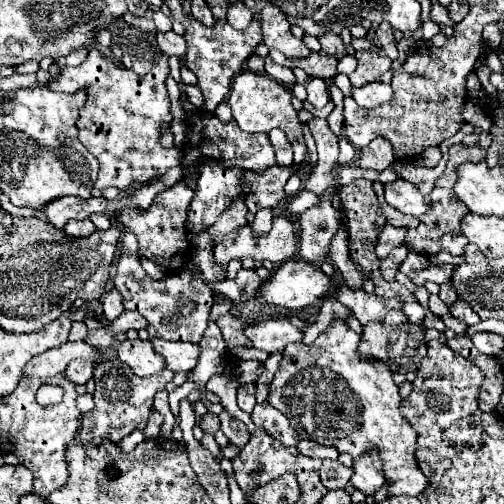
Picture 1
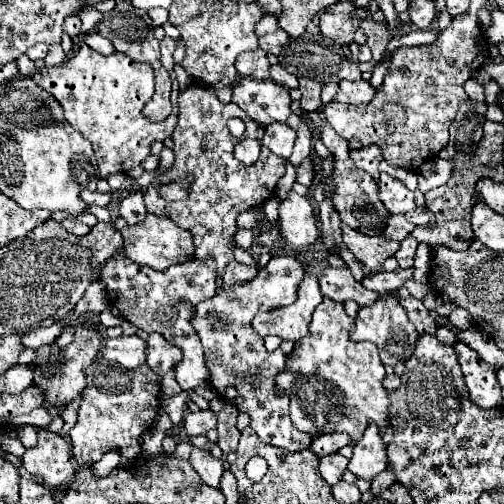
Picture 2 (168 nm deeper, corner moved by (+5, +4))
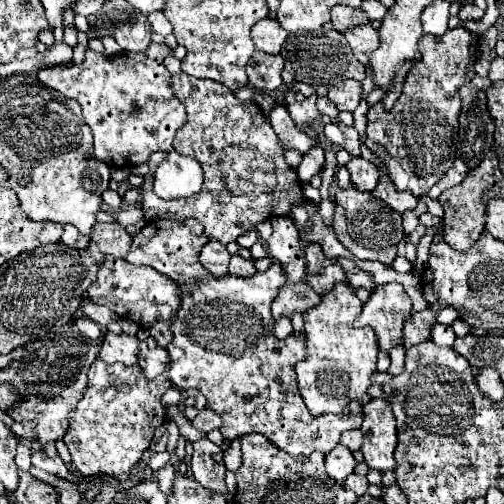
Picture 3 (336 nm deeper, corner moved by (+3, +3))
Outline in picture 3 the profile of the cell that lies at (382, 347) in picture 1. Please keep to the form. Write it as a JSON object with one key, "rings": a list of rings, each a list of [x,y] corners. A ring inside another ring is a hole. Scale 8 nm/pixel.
{"rings":[[[383,284],[373,290],[367,304],[363,306],[363,312],[355,320],[355,324],[357,324],[357,328],[371,326],[375,330],[375,334],[379,336],[379,348],[383,352],[389,352],[395,344],[403,342],[403,324],[409,316],[411,316],[411,298],[403,290],[403,286],[401,284]]]}

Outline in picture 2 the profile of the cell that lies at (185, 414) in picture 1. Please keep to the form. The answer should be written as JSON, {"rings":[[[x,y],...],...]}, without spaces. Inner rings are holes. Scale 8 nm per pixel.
{"rings":[[[107,259],[99,277],[107,285],[109,303],[113,303],[121,315],[147,333],[161,333],[169,343],[183,349],[183,363],[177,365],[175,375],[181,389],[193,389],[209,385],[209,371],[205,365],[203,347],[195,329],[191,327],[193,309],[203,299],[215,295],[215,261],[185,261],[183,265],[171,265],[167,271],[155,271],[141,267],[129,259]]]}

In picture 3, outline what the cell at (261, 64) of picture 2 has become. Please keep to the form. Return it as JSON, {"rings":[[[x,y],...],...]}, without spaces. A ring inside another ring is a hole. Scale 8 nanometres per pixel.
{"rings":[[[255,50],[255,54],[249,58],[249,64],[247,64],[249,82],[259,92],[273,92],[273,90],[277,90],[283,84],[283,80],[281,80],[283,64],[285,64],[283,56],[273,56],[273,54]]]}

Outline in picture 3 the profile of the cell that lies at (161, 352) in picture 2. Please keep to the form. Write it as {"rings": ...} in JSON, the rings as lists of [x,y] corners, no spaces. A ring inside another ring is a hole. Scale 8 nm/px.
{"rings":[[[149,336],[139,344],[137,364],[145,372],[145,378],[153,380],[157,374],[165,372],[165,368],[169,364],[169,354],[167,354],[165,348],[157,346],[157,342]]]}

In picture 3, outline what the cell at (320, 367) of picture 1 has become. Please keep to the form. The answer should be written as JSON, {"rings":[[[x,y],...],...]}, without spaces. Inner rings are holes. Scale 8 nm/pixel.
{"rings":[[[337,284],[333,292],[321,296],[321,304],[303,312],[305,334],[307,334],[307,354],[297,364],[299,392],[313,416],[325,412],[341,414],[351,400],[367,404],[371,398],[367,388],[371,386],[371,374],[377,372],[377,342],[375,332],[367,328],[353,328],[353,320],[361,314],[361,300],[355,288]]]}

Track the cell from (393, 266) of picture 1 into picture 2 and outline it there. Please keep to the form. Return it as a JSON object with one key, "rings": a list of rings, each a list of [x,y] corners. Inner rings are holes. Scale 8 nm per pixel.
{"rings":[[[343,229],[343,241],[347,249],[369,269],[381,271],[387,257],[393,257],[399,249],[397,241],[355,233],[355,229]]]}

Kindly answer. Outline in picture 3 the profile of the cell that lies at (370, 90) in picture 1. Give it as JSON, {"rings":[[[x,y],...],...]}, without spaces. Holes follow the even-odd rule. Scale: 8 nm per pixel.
{"rings":[[[343,80],[329,88],[327,98],[337,106],[337,110],[353,112],[361,102],[361,82],[357,80]]]}

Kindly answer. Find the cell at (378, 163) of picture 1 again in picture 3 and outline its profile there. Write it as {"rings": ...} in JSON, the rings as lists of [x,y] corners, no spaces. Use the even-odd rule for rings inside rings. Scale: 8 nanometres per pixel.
{"rings":[[[351,158],[347,170],[351,174],[351,184],[361,192],[371,192],[377,186],[377,180],[381,176],[379,168],[373,162],[363,158]]]}

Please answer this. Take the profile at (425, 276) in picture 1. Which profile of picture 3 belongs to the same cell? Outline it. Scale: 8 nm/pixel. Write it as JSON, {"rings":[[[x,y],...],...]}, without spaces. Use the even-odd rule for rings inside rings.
{"rings":[[[337,258],[337,262],[341,264],[341,268],[345,270],[345,276],[349,280],[349,284],[353,288],[367,288],[367,290],[373,290],[375,288],[375,282],[371,280],[371,276],[363,270],[359,270],[353,262],[349,262],[347,258]]]}

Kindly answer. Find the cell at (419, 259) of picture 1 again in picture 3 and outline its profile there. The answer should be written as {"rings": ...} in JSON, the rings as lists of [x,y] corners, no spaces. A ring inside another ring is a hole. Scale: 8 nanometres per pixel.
{"rings":[[[417,226],[411,234],[407,234],[399,244],[397,244],[397,254],[401,256],[405,256],[407,260],[411,260],[411,262],[415,262],[415,248],[417,248],[417,242],[423,238],[423,234],[425,234],[425,226]]]}

